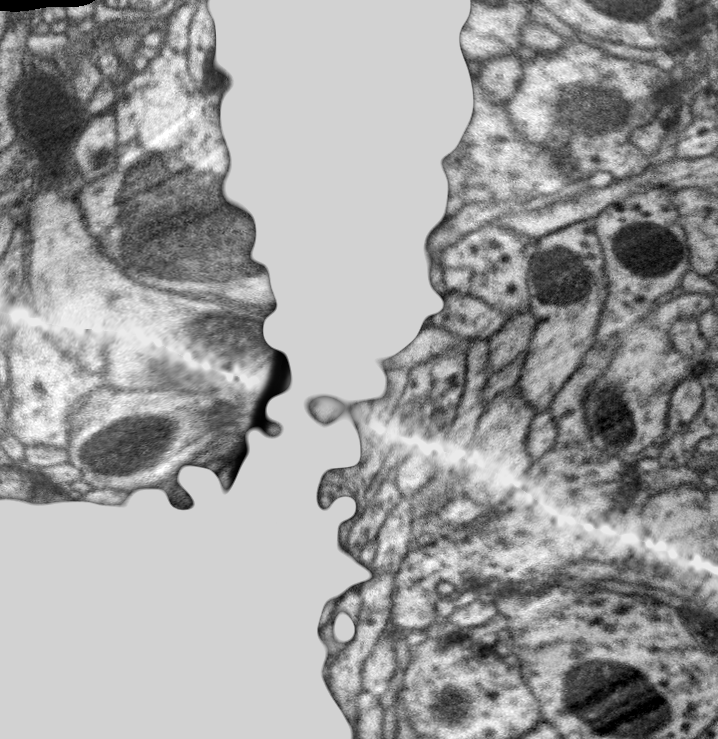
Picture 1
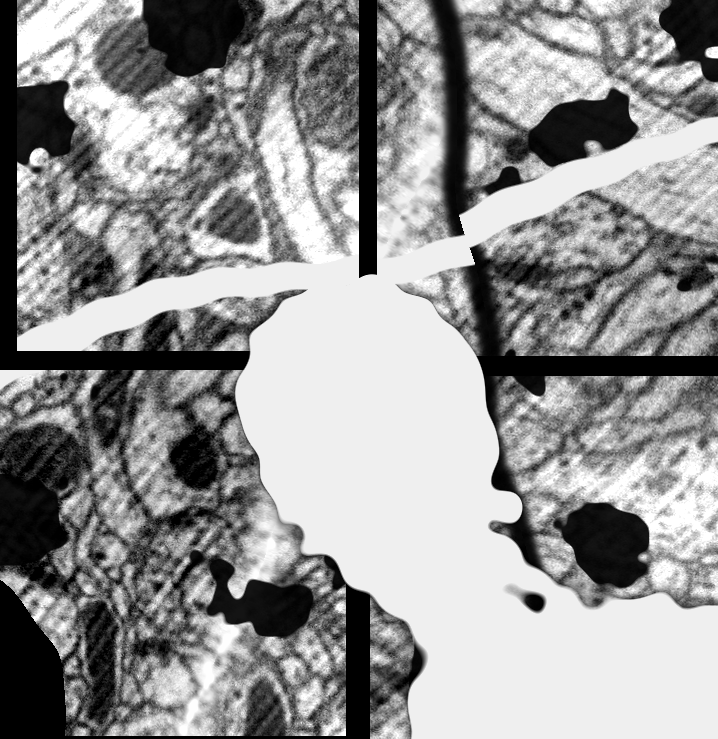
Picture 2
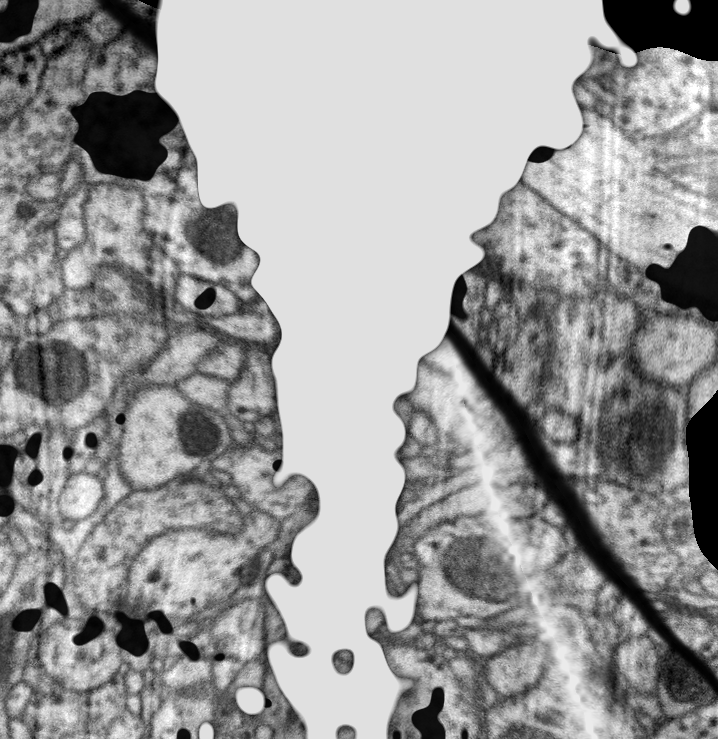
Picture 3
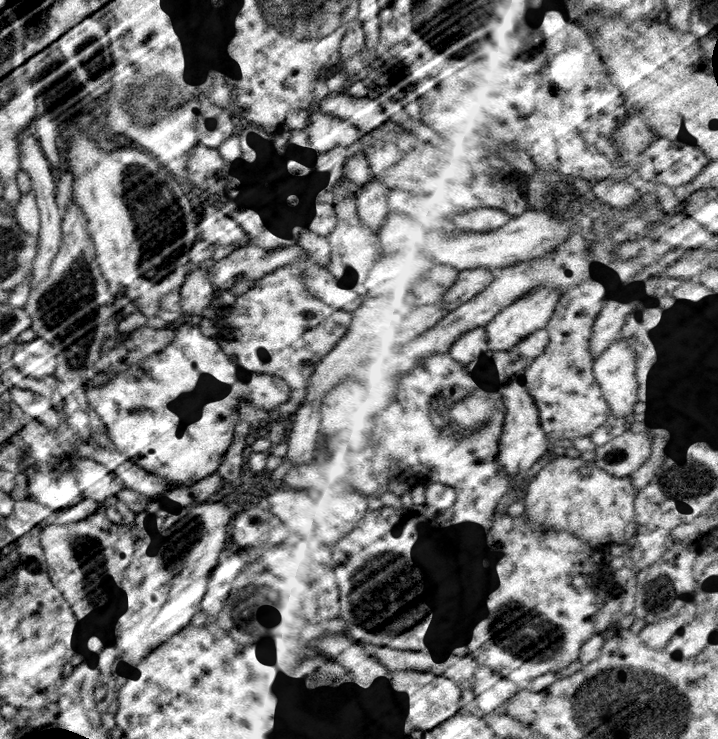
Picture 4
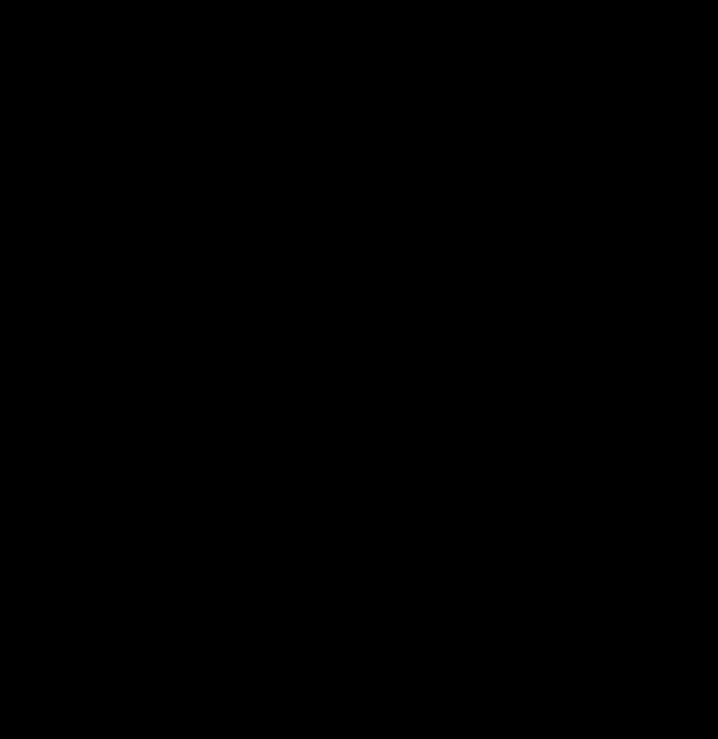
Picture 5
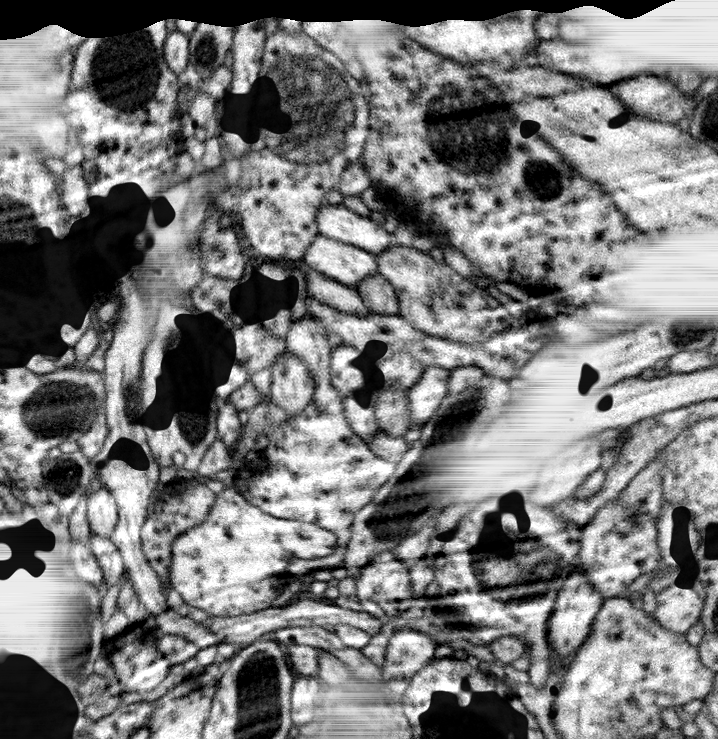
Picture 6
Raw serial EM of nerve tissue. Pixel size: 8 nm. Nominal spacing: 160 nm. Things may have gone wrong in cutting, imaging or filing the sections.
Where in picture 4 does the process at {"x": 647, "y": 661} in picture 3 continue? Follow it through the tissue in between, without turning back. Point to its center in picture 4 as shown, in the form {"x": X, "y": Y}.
{"x": 621, "y": 457}

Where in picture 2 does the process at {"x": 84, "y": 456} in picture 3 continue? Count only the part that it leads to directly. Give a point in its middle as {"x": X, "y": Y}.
{"x": 101, "y": 633}

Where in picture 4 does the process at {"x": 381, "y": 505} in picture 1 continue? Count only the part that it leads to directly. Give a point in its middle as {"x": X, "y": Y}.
{"x": 389, "y": 274}

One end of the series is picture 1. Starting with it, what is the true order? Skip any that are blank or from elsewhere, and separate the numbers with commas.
1, 4, 6, 2, 3

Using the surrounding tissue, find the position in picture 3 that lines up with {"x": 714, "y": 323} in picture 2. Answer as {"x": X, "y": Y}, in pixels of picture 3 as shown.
{"x": 655, "y": 411}

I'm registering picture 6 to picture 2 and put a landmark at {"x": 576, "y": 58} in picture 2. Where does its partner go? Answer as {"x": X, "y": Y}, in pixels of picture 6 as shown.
{"x": 593, "y": 78}

